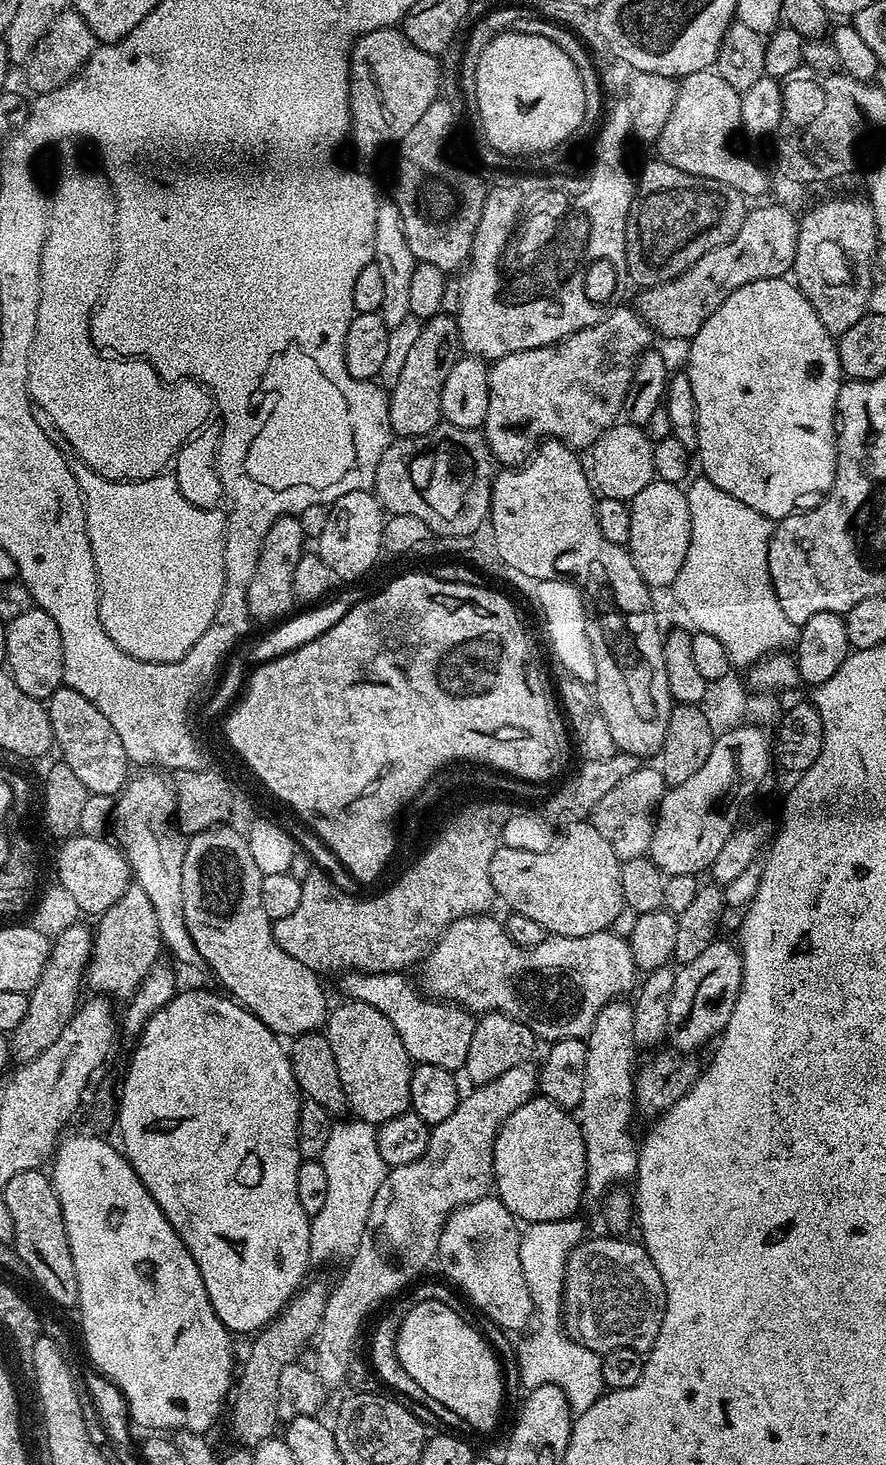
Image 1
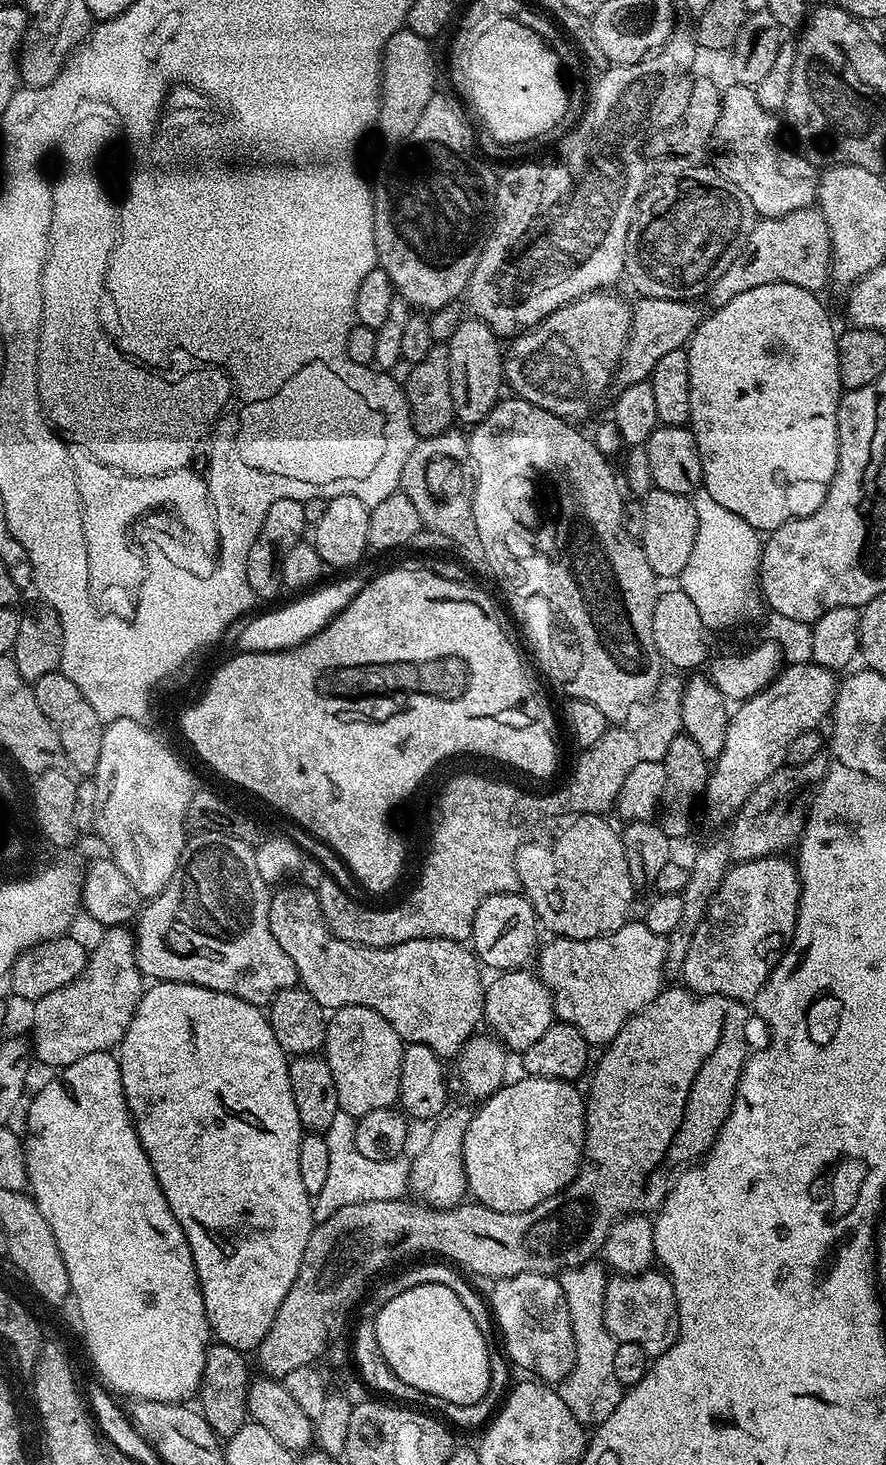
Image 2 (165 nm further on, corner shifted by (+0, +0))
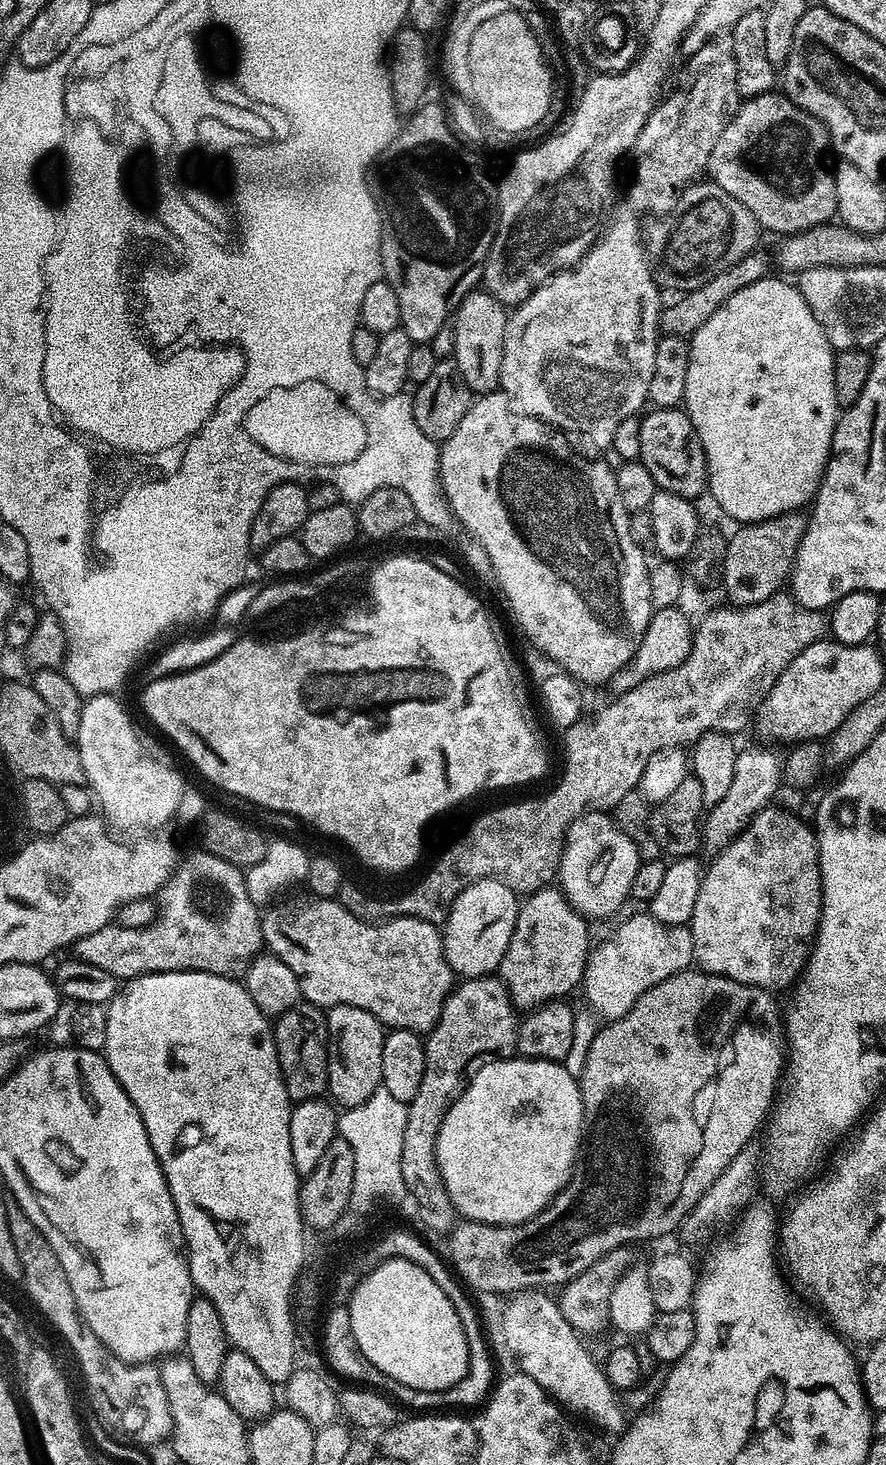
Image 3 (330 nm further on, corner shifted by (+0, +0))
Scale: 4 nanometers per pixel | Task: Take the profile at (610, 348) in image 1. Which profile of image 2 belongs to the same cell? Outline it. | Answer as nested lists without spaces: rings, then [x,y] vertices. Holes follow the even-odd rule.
[[[646,296],[635,302],[637,304],[631,305],[632,329],[628,331],[628,345],[624,347],[624,355],[614,377],[615,383],[620,386],[648,380],[654,366],[664,355],[689,343],[702,319],[699,303],[691,300],[667,300]]]

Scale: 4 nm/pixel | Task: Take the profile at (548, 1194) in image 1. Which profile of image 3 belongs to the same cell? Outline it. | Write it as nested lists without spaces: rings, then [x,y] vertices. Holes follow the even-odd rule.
[[[492,1058],[481,1063],[465,1083],[464,1093],[452,1103],[446,1118],[442,1118],[442,1126],[438,1130],[436,1161],[438,1170],[442,1174],[442,1182],[446,1186],[446,1194],[450,1194],[453,1208],[464,1220],[473,1220],[483,1224],[521,1224],[534,1218],[571,1180],[572,1173],[576,1171],[578,1157],[582,1152],[584,1129],[584,1103],[580,1093],[580,1082],[577,1077],[570,1075],[564,1069],[563,1063],[555,1060],[530,1060],[527,1058]]]

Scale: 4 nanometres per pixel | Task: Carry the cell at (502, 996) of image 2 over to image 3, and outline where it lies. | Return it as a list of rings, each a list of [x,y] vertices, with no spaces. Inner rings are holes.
[[[559,887],[540,888],[520,904],[514,934],[502,958],[498,975],[508,988],[517,1010],[531,1010],[542,1004],[568,998],[581,987],[588,965],[589,921],[581,916]]]

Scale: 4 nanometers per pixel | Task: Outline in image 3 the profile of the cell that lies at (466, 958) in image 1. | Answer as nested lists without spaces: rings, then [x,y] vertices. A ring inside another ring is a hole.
[[[650,914],[643,915],[632,916],[629,920],[622,921],[597,948],[595,945],[588,953],[582,993],[584,992],[585,998],[588,999],[587,1007],[605,1021],[622,1018],[630,1010],[630,1006],[634,1006],[634,1002],[638,1002],[638,998],[646,994],[646,990],[658,986],[658,982],[674,974],[689,971],[693,967],[691,927],[683,924],[663,924]]]

